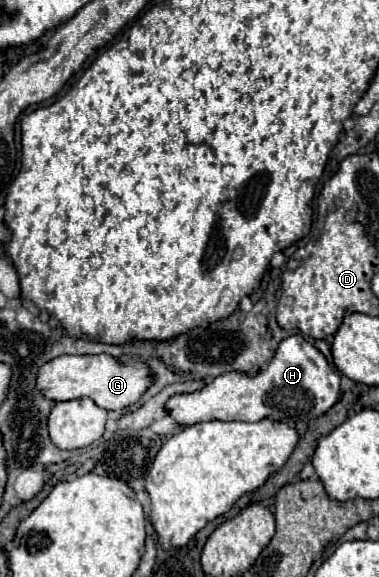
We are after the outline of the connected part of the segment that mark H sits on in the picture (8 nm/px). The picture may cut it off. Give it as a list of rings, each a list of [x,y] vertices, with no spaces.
[[[302,335],[284,339],[272,361],[264,371],[254,377],[246,373],[224,373],[206,383],[196,393],[176,395],[166,403],[170,417],[182,425],[194,425],[200,421],[258,421],[274,419],[282,423],[296,423],[298,419],[316,419],[328,413],[340,399],[340,373],[326,361],[326,357]]]

